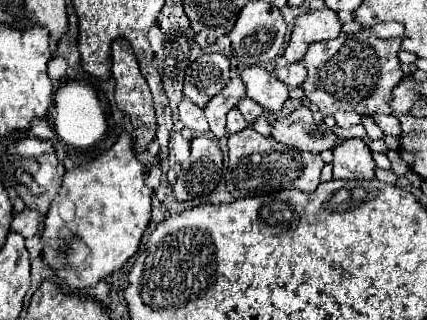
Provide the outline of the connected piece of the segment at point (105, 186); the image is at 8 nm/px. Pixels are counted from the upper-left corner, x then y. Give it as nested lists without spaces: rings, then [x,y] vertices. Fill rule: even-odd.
[[[121,133],[115,145],[103,151],[99,157],[63,173],[61,189],[57,197],[51,201],[45,227],[41,231],[45,245],[43,259],[59,275],[59,279],[63,279],[63,283],[69,285],[73,291],[97,285],[101,279],[121,269],[127,263],[127,259],[137,253],[149,217],[151,217],[151,189],[145,185],[143,165],[137,161],[133,153],[131,135]]]

